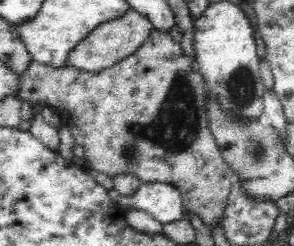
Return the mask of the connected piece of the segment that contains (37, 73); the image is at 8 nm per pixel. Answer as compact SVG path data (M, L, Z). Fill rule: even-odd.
M152 29L149 31L147 38L141 43L141 46L137 50L125 57L121 62L114 64L111 68L106 68L97 73L81 72L80 69L59 67L53 68L51 65L42 65L37 61L31 59L21 76L21 88L18 90L18 97L22 101L29 101L39 103L45 107L50 107L56 110L60 115L62 126L69 128L76 139L76 145L83 146L86 157L89 159L91 169L97 170L101 173L105 173L109 177L117 178L126 175L135 176L137 179L142 180L143 183L171 183L173 186L179 189L182 196L185 211L193 211L197 213L201 220L208 224L208 228L212 230L213 223L220 222L222 212L224 211L226 200L228 198L229 191L232 188L232 182L238 178L231 168L223 159L221 149L217 140L214 139L213 132L210 131L209 115L207 112L207 93L206 86L200 72L197 69L196 62L189 58L189 55L185 55L181 42L173 40L169 31L160 31Z

